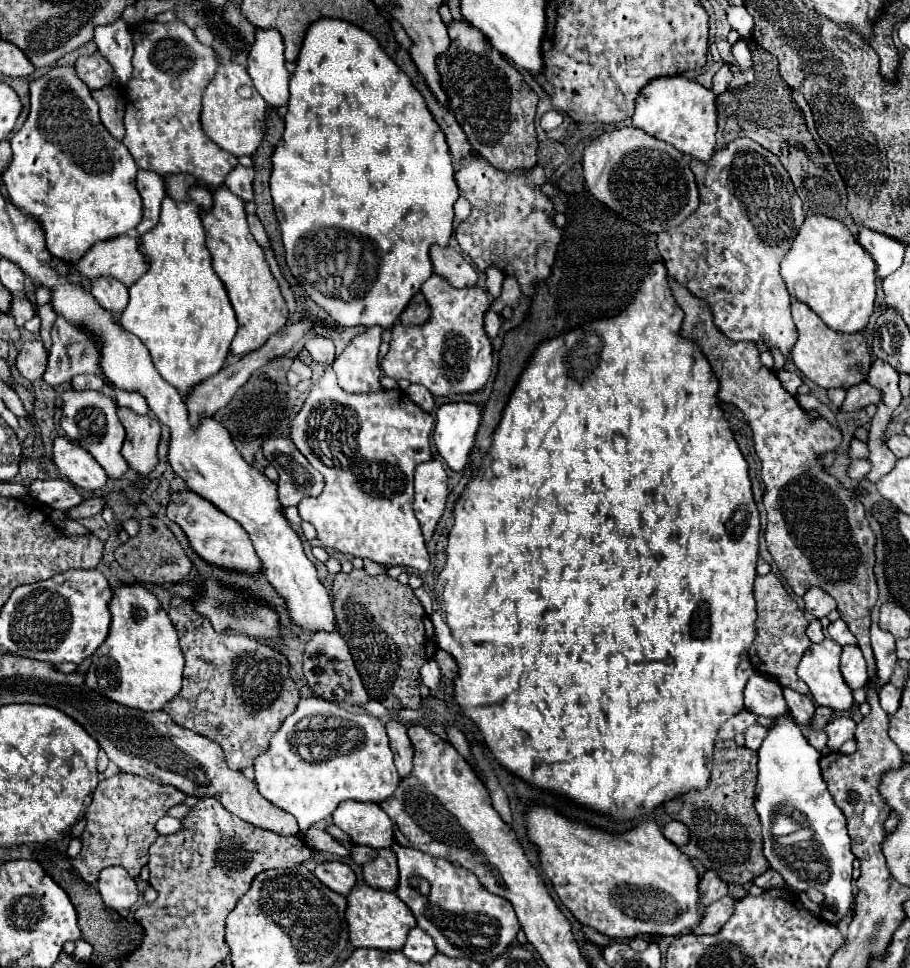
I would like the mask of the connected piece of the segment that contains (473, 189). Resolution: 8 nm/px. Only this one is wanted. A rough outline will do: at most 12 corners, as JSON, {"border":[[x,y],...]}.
{"border":[[460,161],[472,211],[462,253],[516,275],[524,295],[550,275],[562,231],[544,171]]}

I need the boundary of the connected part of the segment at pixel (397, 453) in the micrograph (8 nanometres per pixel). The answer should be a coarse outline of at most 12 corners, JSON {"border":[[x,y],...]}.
{"border":[[332,369],[290,439],[324,549],[426,573],[414,467],[434,417]]}

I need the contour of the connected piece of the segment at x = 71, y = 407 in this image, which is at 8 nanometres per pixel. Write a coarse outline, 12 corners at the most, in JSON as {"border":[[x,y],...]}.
{"border":[[98,391],[62,395],[60,425],[110,479],[128,463],[116,403]]}

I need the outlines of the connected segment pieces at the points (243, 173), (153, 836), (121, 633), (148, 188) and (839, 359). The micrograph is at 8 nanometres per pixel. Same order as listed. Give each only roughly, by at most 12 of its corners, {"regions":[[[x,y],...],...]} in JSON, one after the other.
{"regions":[[[236,165],[226,185],[244,201],[252,201],[254,169]],[[132,773],[102,779],[86,809],[82,879],[134,879],[156,821],[186,793]],[[140,585],[116,587],[84,685],[160,711],[182,689],[174,625]],[[138,171],[136,187],[144,215],[138,235],[150,231],[160,217],[164,179],[152,171]],[[792,301],[792,361],[818,387],[848,389],[872,359],[862,333],[836,333]]]}

